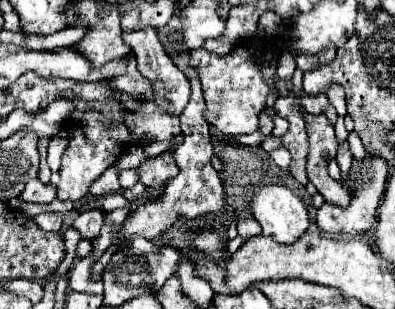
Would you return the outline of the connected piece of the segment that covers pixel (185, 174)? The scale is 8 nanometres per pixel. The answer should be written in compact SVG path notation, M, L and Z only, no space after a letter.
M180 53L176 57L172 57L174 63L178 67L182 67L182 71L186 71L186 77L192 83L192 95L190 101L184 109L184 113L180 115L182 121L182 135L184 135L184 143L176 149L174 157L176 157L176 165L178 165L178 175L174 179L170 179L164 187L164 193L150 203L138 205L132 209L132 213L126 217L124 225L120 227L118 239L102 253L100 259L96 259L96 263L92 265L90 273L92 273L92 281L98 281L108 265L108 261L112 259L112 255L120 249L126 247L128 243L132 243L134 237L144 237L144 239L160 239L178 219L194 219L194 217L202 217L206 213L218 213L220 209L224 209L224 187L222 181L218 177L218 173L212 169L210 165L210 157L212 157L212 143L210 143L210 135L208 135L208 123L202 115L202 89L198 83L198 77L190 71L188 65L188 53Z

